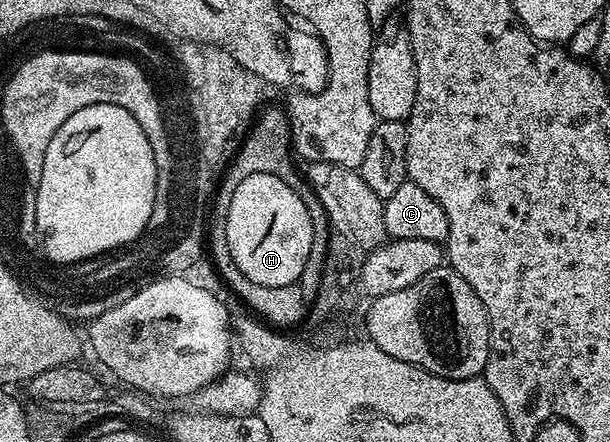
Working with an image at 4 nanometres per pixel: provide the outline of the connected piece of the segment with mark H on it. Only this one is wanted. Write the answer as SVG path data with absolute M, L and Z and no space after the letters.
M251 173L247 177L243 177L243 181L239 181L239 189L235 189L235 197L231 197L231 209L227 209L227 249L231 249L231 257L235 261L239 273L243 273L243 277L247 277L255 285L264 287L286 287L298 282L303 273L303 265L307 265L307 257L311 253L312 236L311 216L307 213L307 205L303 205L296 187L287 185L280 177L271 173Z

